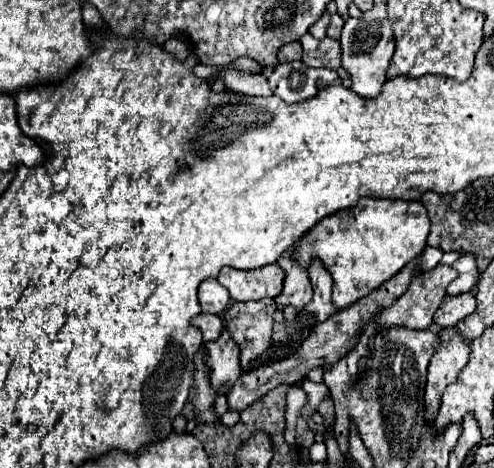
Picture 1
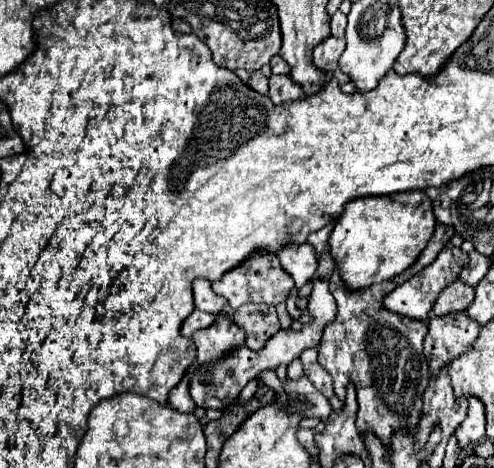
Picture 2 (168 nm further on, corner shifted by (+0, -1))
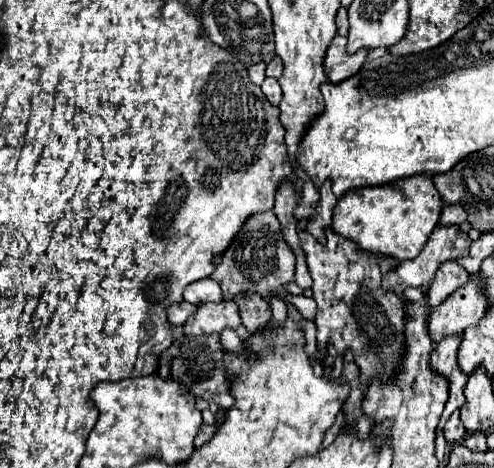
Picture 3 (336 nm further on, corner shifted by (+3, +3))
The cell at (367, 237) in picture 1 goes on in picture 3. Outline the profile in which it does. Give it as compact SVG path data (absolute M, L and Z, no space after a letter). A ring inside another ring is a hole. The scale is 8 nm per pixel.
M419 174L419 176L409 176L409 178L399 178L395 182L389 182L385 186L365 186L357 190L349 190L343 194L333 210L333 230L353 242L357 242L363 250L369 252L381 252L387 256L401 260L415 258L421 252L421 246L427 242L431 230L439 222L439 214L443 208L443 198L437 192L433 178L429 174Z

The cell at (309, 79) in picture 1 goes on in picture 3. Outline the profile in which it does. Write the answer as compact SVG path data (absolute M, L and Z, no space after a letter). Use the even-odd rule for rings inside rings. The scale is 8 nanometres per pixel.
M265 78L265 82L261 84L261 90L263 94L267 96L267 100L273 104L273 106L279 106L281 102L281 86L275 78Z

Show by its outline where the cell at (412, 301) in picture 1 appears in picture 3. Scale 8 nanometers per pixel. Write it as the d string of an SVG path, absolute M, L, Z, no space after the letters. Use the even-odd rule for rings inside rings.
M437 226L437 228L431 232L429 240L425 242L425 246L423 246L423 250L419 252L417 258L399 262L393 272L387 272L387 274L385 274L385 278L383 278L385 290L393 290L399 298L403 298L403 290L405 290L407 286L419 286L419 288L427 290L429 284L431 284L431 280L433 280L433 276L435 276L435 272L437 272L437 268L439 268L445 260L457 260L457 258L463 258L465 254L469 254L469 244L471 244L469 236L467 236L459 226Z

